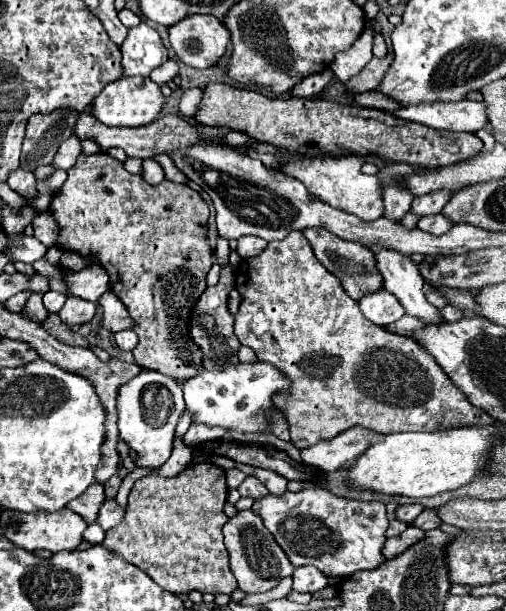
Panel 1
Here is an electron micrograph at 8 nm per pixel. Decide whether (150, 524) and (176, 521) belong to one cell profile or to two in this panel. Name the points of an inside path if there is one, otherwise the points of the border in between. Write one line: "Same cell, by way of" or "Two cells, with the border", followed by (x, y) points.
Same cell, by way of (163, 519)

